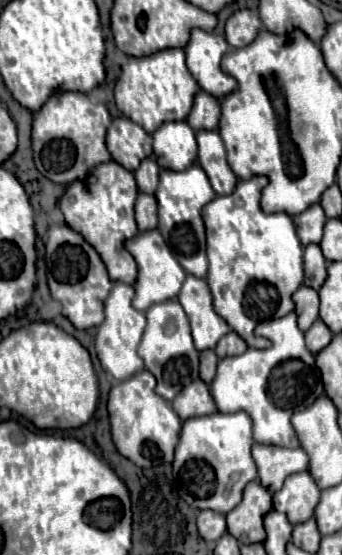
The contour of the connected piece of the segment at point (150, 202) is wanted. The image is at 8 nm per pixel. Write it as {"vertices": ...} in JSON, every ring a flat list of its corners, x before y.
{"vertices":[[139,194,135,200,135,222,139,232,157,228,157,202,153,194]]}

